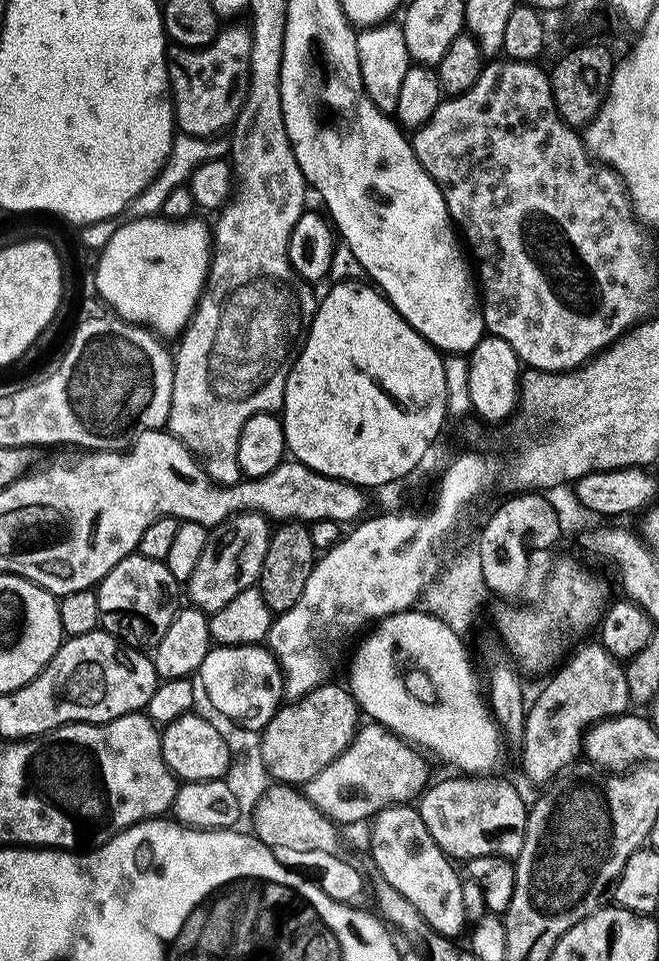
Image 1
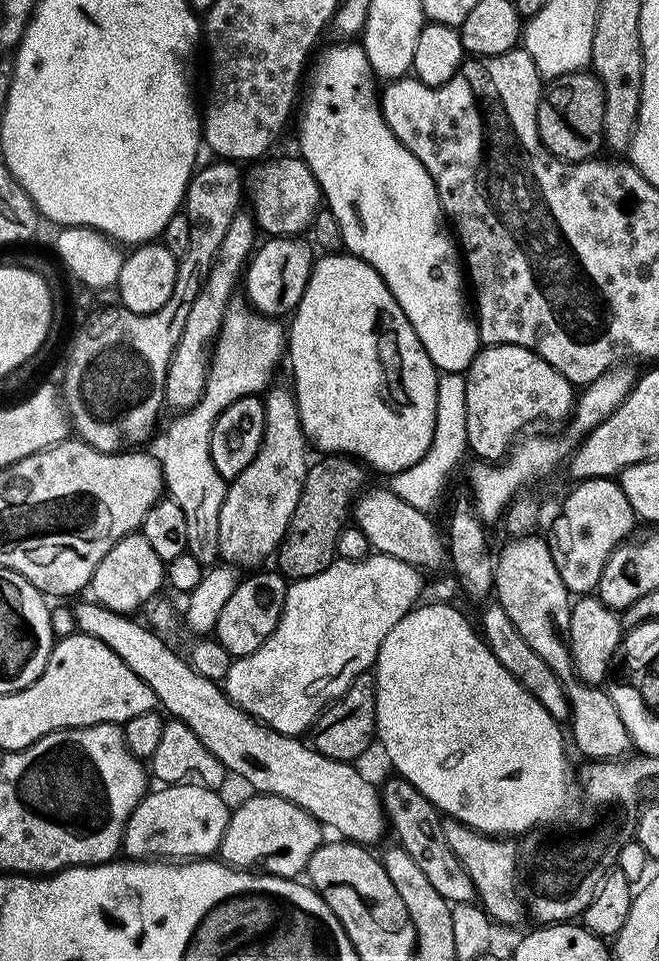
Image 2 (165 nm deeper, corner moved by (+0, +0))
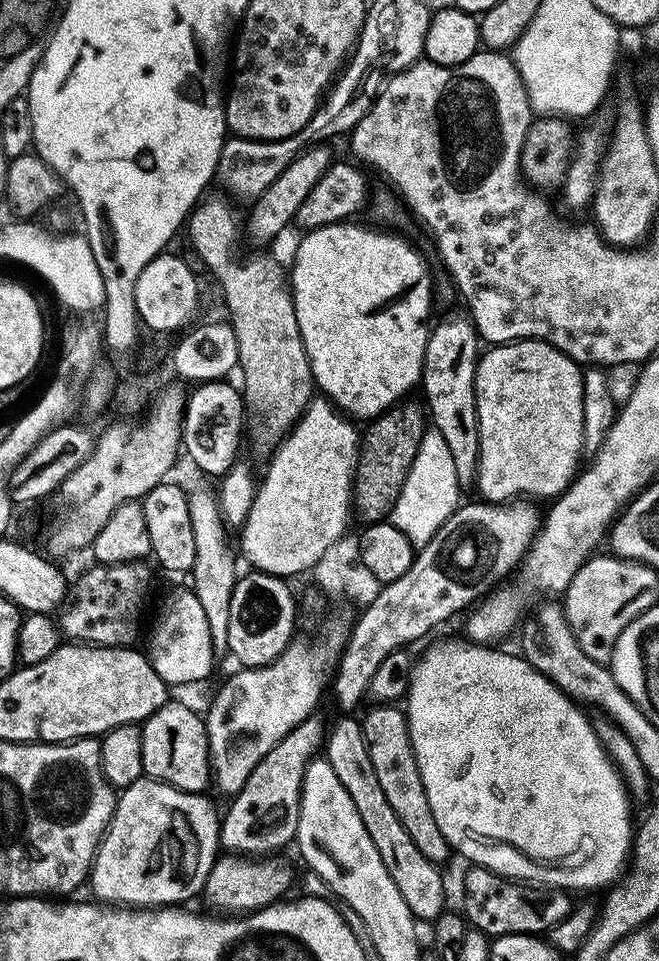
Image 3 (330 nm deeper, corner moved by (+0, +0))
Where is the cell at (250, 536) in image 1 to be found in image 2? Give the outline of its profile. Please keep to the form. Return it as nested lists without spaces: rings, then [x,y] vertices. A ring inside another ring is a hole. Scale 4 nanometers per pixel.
[[[288,386],[276,387],[269,387],[263,397],[262,446],[254,462],[250,462],[250,466],[246,466],[246,470],[242,470],[242,474],[228,484],[228,493],[220,511],[219,559],[225,565],[239,566],[241,569],[263,565],[260,563],[279,549],[284,535],[288,533],[288,523],[294,514],[294,506],[298,506],[298,498],[310,467],[310,445],[304,439],[304,431],[300,429],[293,389]]]

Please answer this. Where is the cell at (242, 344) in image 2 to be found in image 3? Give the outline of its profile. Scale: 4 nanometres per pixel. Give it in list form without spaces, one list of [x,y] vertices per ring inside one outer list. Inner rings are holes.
[[[208,488],[191,489],[188,492],[190,506],[190,526],[194,526],[194,566],[195,577],[193,592],[198,602],[202,602],[202,610],[206,613],[206,623],[210,625],[210,638],[217,650],[228,647],[227,627],[230,626],[230,594],[234,594],[234,586],[238,579],[236,564],[232,561],[232,552],[228,549],[229,529],[220,513],[220,502],[215,491]]]

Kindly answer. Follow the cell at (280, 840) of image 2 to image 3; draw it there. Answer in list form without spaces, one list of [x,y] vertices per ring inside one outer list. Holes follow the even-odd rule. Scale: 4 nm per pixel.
[[[221,855],[206,878],[202,900],[216,914],[247,914],[258,908],[265,908],[267,904],[277,903],[292,884],[292,872],[282,861],[276,859],[280,858]]]

